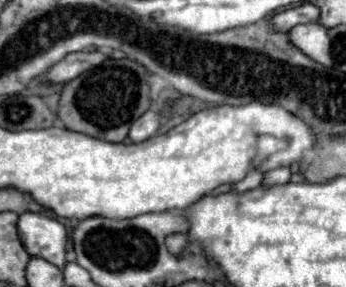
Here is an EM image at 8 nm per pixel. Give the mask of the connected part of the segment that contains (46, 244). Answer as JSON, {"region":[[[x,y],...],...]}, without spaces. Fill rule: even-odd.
{"region":[[[24,212],[19,215],[17,231],[25,251],[33,257],[43,257],[55,267],[65,265],[67,229],[55,218],[44,212]]]}

